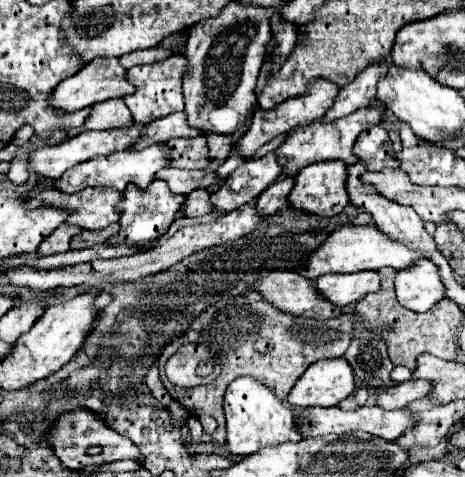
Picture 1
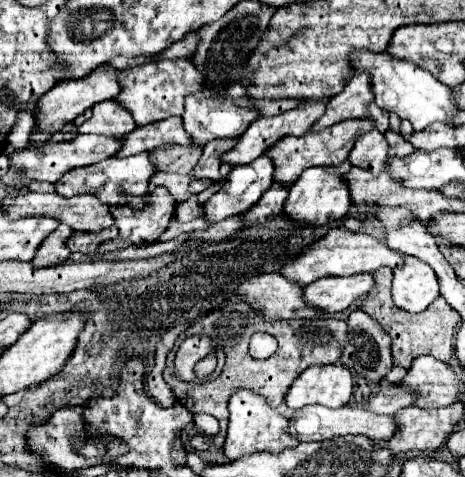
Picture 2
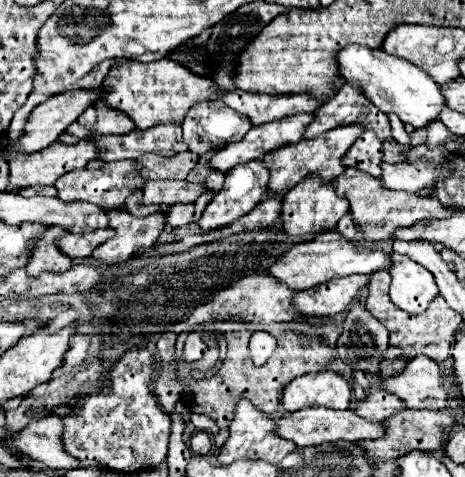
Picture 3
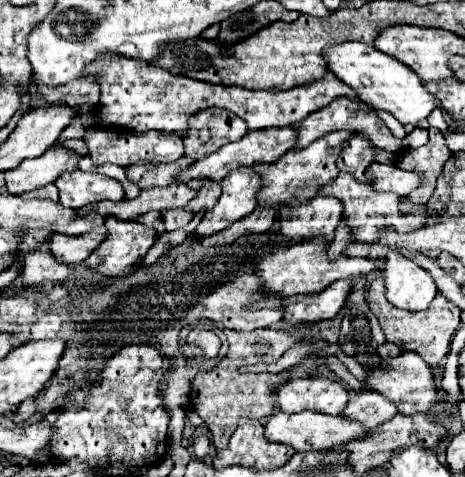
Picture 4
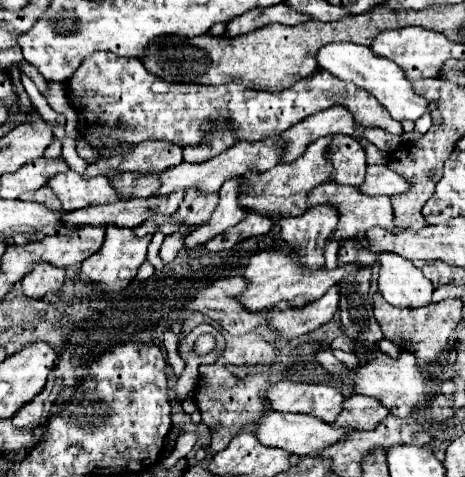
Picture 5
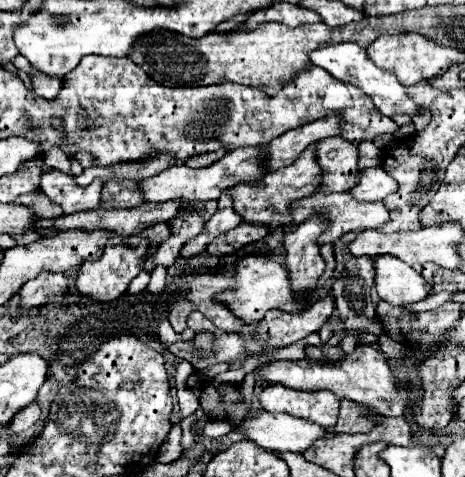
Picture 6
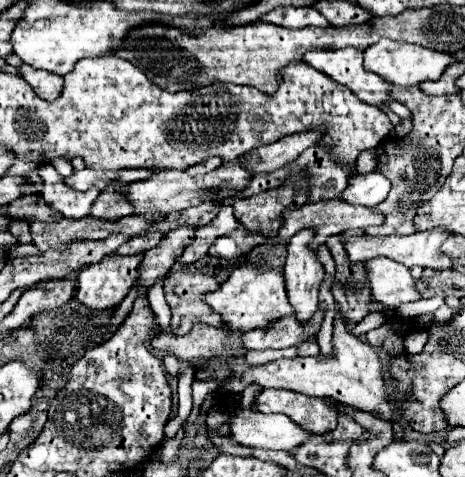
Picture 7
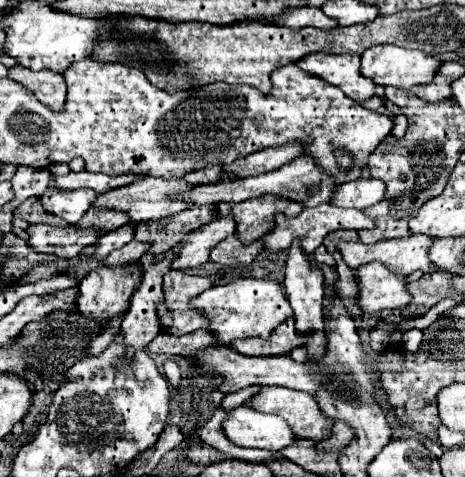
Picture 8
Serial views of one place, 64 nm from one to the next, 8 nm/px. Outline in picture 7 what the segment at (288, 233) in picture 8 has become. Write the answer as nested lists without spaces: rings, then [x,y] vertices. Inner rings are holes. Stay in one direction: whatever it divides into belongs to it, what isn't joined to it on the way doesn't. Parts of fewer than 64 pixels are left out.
[[[322,200],[320,204],[304,204],[304,208],[296,208],[296,210],[284,210],[282,212],[282,228],[278,230],[278,244],[288,244],[288,238],[292,238],[296,232],[300,232],[302,228],[310,228],[314,232],[314,238],[310,240],[310,248],[316,250],[320,244],[324,244],[324,240],[332,234],[340,234],[348,228],[368,228],[368,226],[378,226],[384,222],[382,214],[376,214],[372,208],[364,208],[364,206],[352,206],[352,204],[344,204],[342,200]]]

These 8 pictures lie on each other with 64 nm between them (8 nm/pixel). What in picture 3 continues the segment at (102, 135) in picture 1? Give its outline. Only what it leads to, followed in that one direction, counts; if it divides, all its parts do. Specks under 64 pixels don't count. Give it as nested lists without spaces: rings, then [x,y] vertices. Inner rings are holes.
[[[84,138],[74,146],[54,142],[48,148],[44,148],[44,152],[36,152],[36,154],[28,154],[28,156],[12,156],[12,160],[10,160],[10,184],[14,190],[42,186],[42,184],[54,184],[62,174],[76,170],[76,168],[84,168],[90,160],[96,160],[98,154],[100,154],[100,148],[96,148],[96,144],[92,144],[92,140]]]

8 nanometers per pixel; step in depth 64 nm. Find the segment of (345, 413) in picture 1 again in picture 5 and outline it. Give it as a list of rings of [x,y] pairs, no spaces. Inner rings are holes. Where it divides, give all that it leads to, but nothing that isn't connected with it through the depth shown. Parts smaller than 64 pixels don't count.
[[[268,410],[260,420],[258,426],[254,430],[254,434],[258,436],[260,444],[268,446],[268,448],[284,448],[290,454],[298,454],[298,456],[308,456],[310,452],[316,452],[320,448],[328,448],[332,444],[336,444],[338,440],[342,440],[348,430],[346,428],[336,428],[336,424],[324,424],[320,420],[316,420],[314,416],[304,416],[304,414],[280,414],[274,410]]]

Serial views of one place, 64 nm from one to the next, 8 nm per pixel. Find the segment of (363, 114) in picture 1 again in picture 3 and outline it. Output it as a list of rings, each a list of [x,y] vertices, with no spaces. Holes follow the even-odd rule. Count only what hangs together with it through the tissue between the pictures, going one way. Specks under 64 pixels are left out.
[[[354,124],[354,126],[342,126],[342,128],[334,128],[330,132],[324,132],[318,138],[314,138],[314,140],[300,140],[296,144],[288,144],[288,146],[282,146],[282,148],[266,154],[262,158],[262,162],[270,170],[268,194],[284,196],[288,190],[292,190],[306,176],[320,176],[320,180],[324,180],[324,182],[334,180],[336,176],[340,176],[340,172],[344,172],[344,168],[340,164],[342,156],[348,152],[348,148],[352,146],[352,142],[362,132],[364,132],[364,128],[360,128],[358,124]]]

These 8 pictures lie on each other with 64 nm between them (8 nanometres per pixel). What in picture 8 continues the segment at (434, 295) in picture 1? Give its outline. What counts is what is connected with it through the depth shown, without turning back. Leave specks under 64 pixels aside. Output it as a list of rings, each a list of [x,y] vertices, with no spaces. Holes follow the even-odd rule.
[[[366,264],[354,270],[358,284],[358,308],[364,316],[378,314],[386,308],[404,308],[412,300],[406,292],[406,278],[388,272],[382,264]]]

